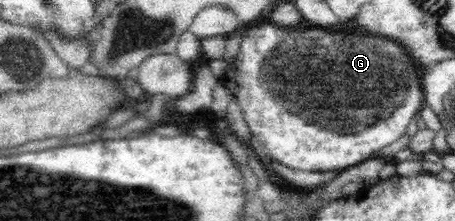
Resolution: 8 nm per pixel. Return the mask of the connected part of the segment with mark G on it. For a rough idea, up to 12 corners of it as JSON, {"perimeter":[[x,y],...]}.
{"perimeter":[[243,31],[223,85],[269,156],[341,172],[424,100],[394,40]]}

